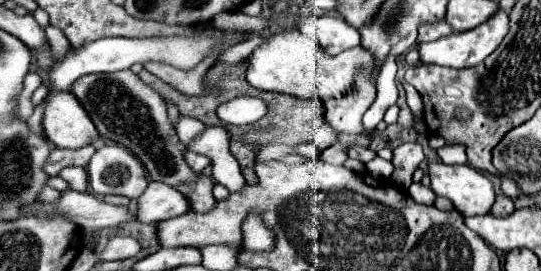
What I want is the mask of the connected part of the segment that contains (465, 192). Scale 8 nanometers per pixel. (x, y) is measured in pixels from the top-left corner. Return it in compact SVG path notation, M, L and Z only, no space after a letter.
M431 163L429 175L435 195L447 197L463 217L491 213L495 203L493 183L477 169L469 165Z

